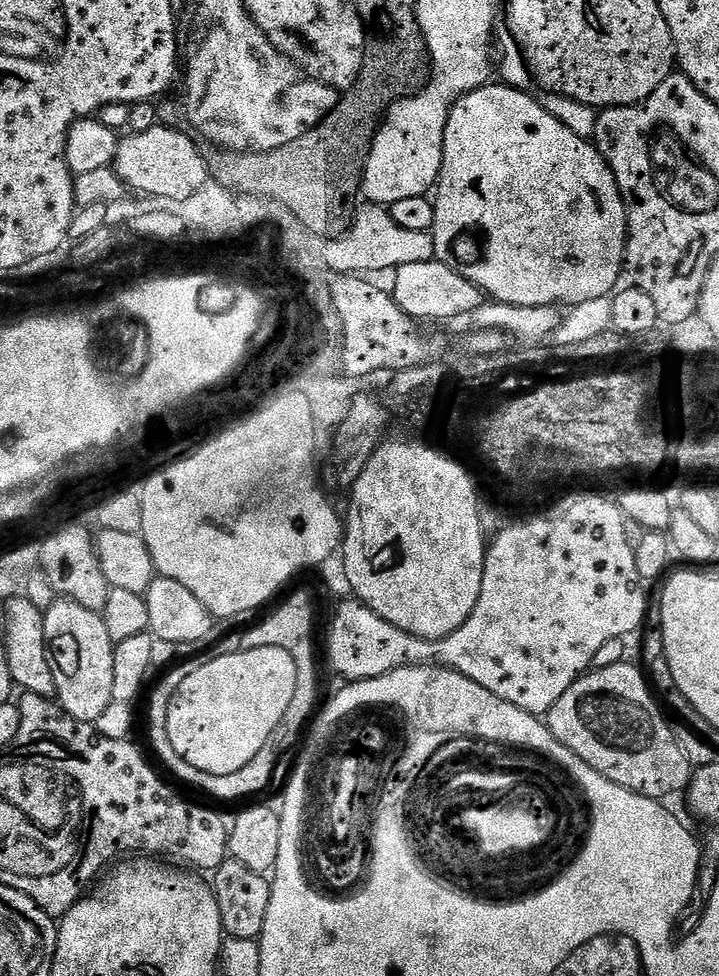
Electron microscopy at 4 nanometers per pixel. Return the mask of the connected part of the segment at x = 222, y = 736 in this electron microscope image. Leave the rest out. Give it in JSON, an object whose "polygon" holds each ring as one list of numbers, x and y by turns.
{"polygon":[[262,646,261,648,245,648,242,652,217,655,216,660,208,660,201,663,178,686,178,690,172,696,168,707,168,721,166,730,170,738,170,746,190,766,198,766,206,774,234,774,234,770,242,770,262,746,274,734,274,726,282,722,286,714,286,706,290,706,290,698,294,698,294,686,298,682,298,670,294,666,294,658,286,654,278,646]]}

